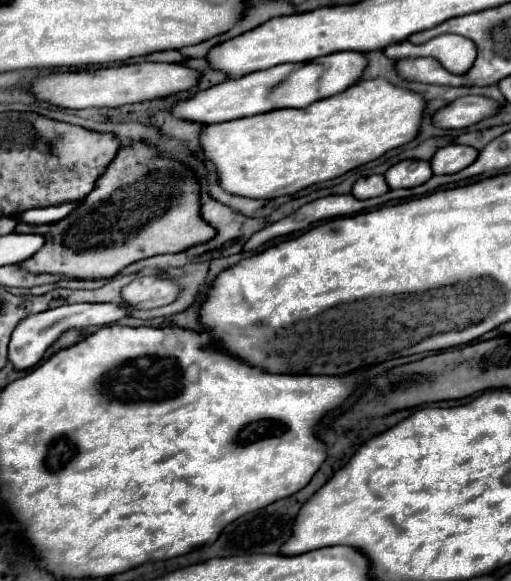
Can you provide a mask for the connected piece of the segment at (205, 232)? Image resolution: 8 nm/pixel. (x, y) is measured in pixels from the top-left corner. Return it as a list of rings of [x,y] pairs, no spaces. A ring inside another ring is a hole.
[[[134,143],[118,151],[116,159],[110,163],[106,173],[98,177],[94,189],[64,219],[48,225],[26,225],[26,223],[16,225],[18,233],[36,233],[46,239],[42,249],[38,249],[30,259],[18,265],[24,271],[36,275],[52,273],[92,281],[92,279],[110,279],[130,263],[136,263],[152,255],[180,253],[192,245],[204,243],[214,237],[214,229],[206,225],[206,221],[202,221],[198,215],[198,201],[200,201],[198,195],[200,195],[198,183],[184,165],[158,157],[158,153],[144,143]]]

